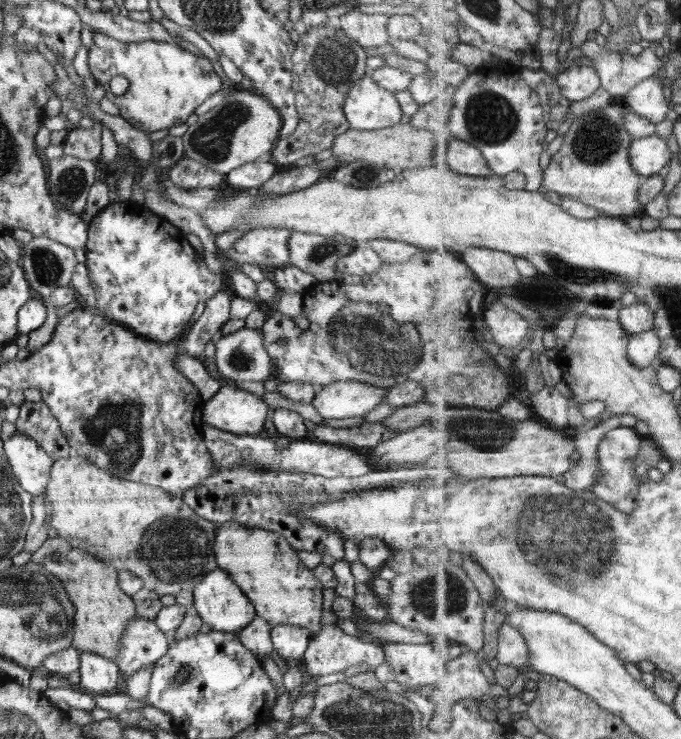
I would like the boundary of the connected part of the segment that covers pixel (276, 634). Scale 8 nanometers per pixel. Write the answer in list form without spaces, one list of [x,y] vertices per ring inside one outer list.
[[[292,624],[271,627],[271,641],[276,652],[282,658],[294,658],[298,662],[303,660],[311,636],[308,628],[300,628]]]

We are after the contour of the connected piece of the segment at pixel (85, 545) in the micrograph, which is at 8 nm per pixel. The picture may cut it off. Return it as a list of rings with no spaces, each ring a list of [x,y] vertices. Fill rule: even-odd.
[[[72,452],[67,458],[58,460],[51,467],[50,480],[46,484],[45,502],[50,502],[52,505],[52,512],[49,516],[50,526],[58,532],[58,537],[70,542],[74,548],[80,548],[84,552],[88,552],[94,558],[106,562],[118,570],[128,570],[132,574],[136,574],[138,578],[142,578],[143,587],[148,590],[153,590],[161,596],[165,594],[178,594],[180,590],[194,590],[194,586],[212,570],[219,568],[216,563],[216,557],[214,556],[214,540],[217,534],[217,524],[204,518],[197,516],[185,502],[182,497],[176,497],[170,494],[164,489],[139,482],[132,482],[130,480],[122,480],[122,478],[116,478],[106,470],[98,469],[94,467],[87,459],[82,459],[78,454]]]

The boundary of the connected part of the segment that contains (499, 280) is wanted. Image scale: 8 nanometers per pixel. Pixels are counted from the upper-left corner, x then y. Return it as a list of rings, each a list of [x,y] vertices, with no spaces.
[[[470,246],[461,254],[467,263],[479,274],[481,282],[488,286],[520,286],[526,276],[520,271],[517,256],[504,250]]]

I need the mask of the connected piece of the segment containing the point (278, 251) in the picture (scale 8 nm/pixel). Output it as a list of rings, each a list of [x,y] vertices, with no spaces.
[[[258,227],[250,229],[241,238],[224,252],[227,258],[236,260],[238,264],[248,263],[258,265],[264,269],[273,270],[280,266],[288,265],[290,260],[290,249],[288,249],[288,238],[294,230],[280,227]]]

